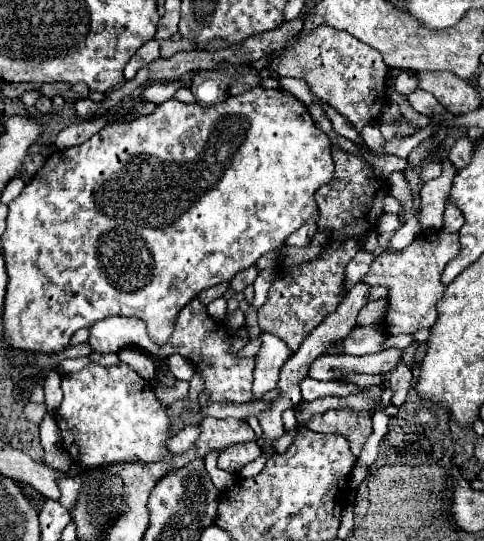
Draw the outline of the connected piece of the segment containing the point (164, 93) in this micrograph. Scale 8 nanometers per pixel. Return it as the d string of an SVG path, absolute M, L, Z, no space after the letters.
M174 81L174 83L152 83L150 87L144 89L142 99L144 101L152 101L156 105L164 103L164 101L168 101L168 99L174 97L174 93L176 93L178 87L182 87L182 83L178 83L178 81Z

